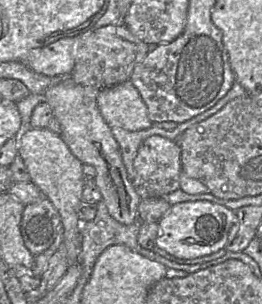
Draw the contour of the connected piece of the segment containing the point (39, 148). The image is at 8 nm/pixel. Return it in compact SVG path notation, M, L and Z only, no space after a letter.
M30 126L22 131L19 135L18 154L24 161L30 181L53 203L61 217L64 226L62 243L67 250L70 267L79 261L82 246L80 220L77 215L84 187L82 162L71 152L61 136L48 128Z

